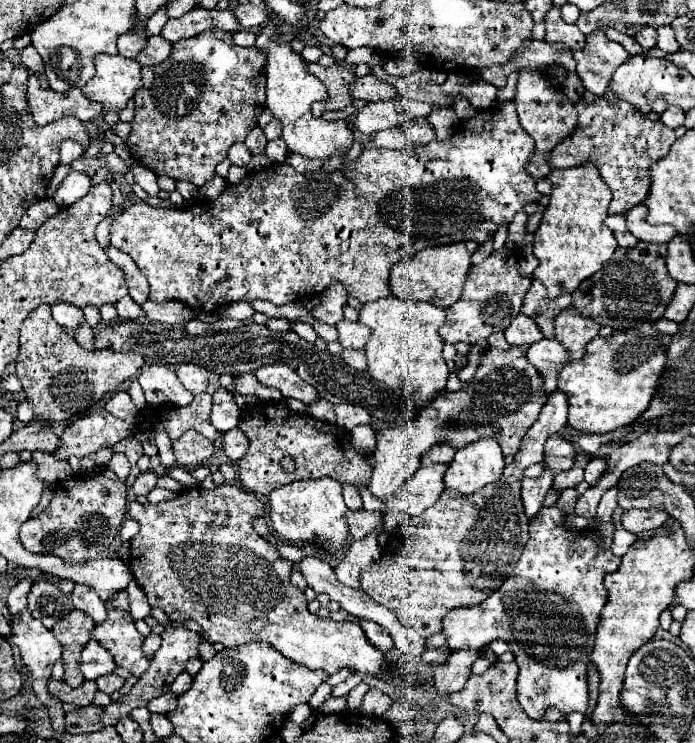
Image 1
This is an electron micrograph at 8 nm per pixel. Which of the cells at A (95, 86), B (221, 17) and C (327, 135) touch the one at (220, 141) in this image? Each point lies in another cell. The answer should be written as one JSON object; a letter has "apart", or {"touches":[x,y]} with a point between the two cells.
{"A":{"touches":[141,80]},"B":{"touches":[200,33]},"C":{"touches":[265,82]}}

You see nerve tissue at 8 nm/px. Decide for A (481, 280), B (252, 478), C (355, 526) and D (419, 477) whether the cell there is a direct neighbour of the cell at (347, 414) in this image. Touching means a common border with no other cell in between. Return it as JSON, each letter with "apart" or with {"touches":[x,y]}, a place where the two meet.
{"A":"apart","B":{"touches":[342,427]},"C":"apart","D":"apart"}

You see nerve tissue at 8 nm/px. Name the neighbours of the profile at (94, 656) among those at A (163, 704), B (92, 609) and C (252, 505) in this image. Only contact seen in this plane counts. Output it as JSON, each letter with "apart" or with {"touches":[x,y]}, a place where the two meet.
{"A":"apart","B":"apart","C":"apart"}

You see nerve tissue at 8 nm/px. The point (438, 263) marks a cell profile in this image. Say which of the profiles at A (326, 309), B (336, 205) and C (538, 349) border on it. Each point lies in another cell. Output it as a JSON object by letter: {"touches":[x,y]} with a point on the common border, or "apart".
{"A":"apart","B":{"touches":[419,251]},"C":"apart"}

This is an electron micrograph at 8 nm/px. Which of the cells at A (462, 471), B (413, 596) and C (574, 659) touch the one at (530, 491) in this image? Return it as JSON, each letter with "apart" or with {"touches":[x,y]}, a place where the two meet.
{"A":"apart","B":{"touches":[522,502]},"C":{"touches":[537,515]}}

